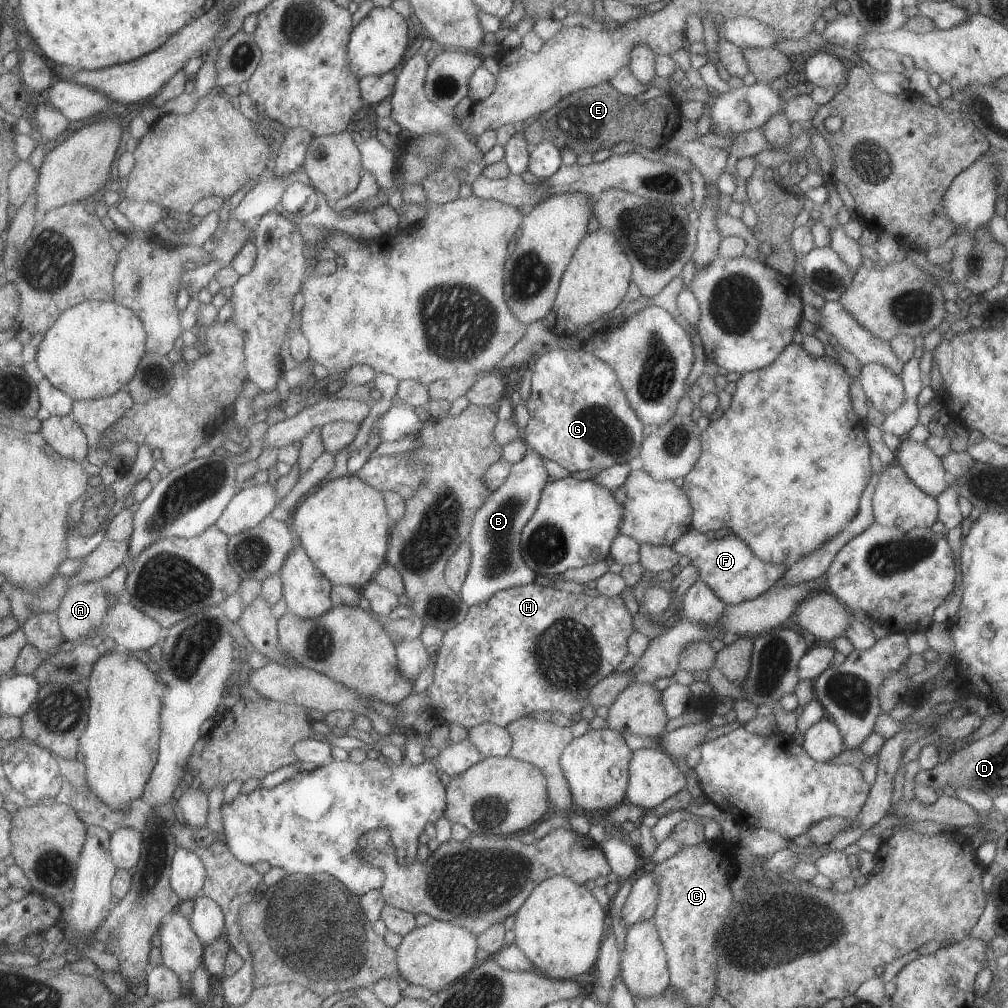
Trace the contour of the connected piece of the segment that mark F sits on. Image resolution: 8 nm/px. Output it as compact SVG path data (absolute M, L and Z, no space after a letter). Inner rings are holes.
M690 528L684 535L678 536L670 546L679 556L685 555L689 564L697 569L697 578L705 583L727 606L750 601L769 587L786 569L759 560L749 547L733 533L722 538L707 538L702 532Z

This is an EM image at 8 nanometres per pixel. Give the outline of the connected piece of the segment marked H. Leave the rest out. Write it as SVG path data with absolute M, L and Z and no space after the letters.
M529 583L519 585L508 589L500 590L488 598L485 602L480 602L468 606L465 618L459 624L453 626L443 633L441 646L436 652L436 661L434 662L434 677L431 684L426 688L426 696L428 697L427 710L431 716L441 718L444 724L457 724L469 730L471 727L481 723L493 723L500 727L505 727L506 724L520 719L521 717L529 717L534 712L551 712L554 715L562 717L563 721L569 723L569 717L575 712L586 706L587 692L599 680L605 678L608 674L615 671L615 667L625 658L628 653L626 642L630 634L633 634L634 626L632 616L629 615L627 609L623 605L621 597L606 597L603 595L593 596L585 593L568 593L560 591L553 587L542 587Z

